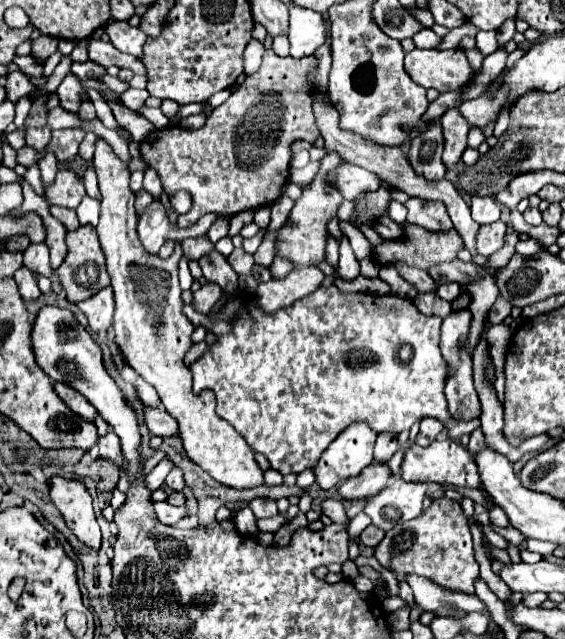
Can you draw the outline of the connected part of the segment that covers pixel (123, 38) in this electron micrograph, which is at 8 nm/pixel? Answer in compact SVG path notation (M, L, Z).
M111 21L105 25L105 33L109 35L113 47L117 47L121 53L141 57L147 35L139 27L131 27L127 21Z

